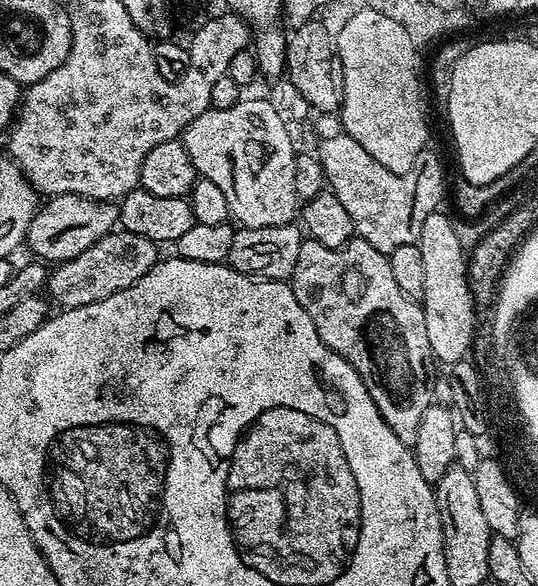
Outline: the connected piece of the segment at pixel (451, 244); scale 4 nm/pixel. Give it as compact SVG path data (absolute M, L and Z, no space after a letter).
M444 210L432 211L423 221L419 246L423 253L423 293L421 299L425 308L427 341L434 360L452 365L466 358L473 343L473 326L479 318L469 292L465 276L467 262L466 248L461 248L457 227L444 215Z

